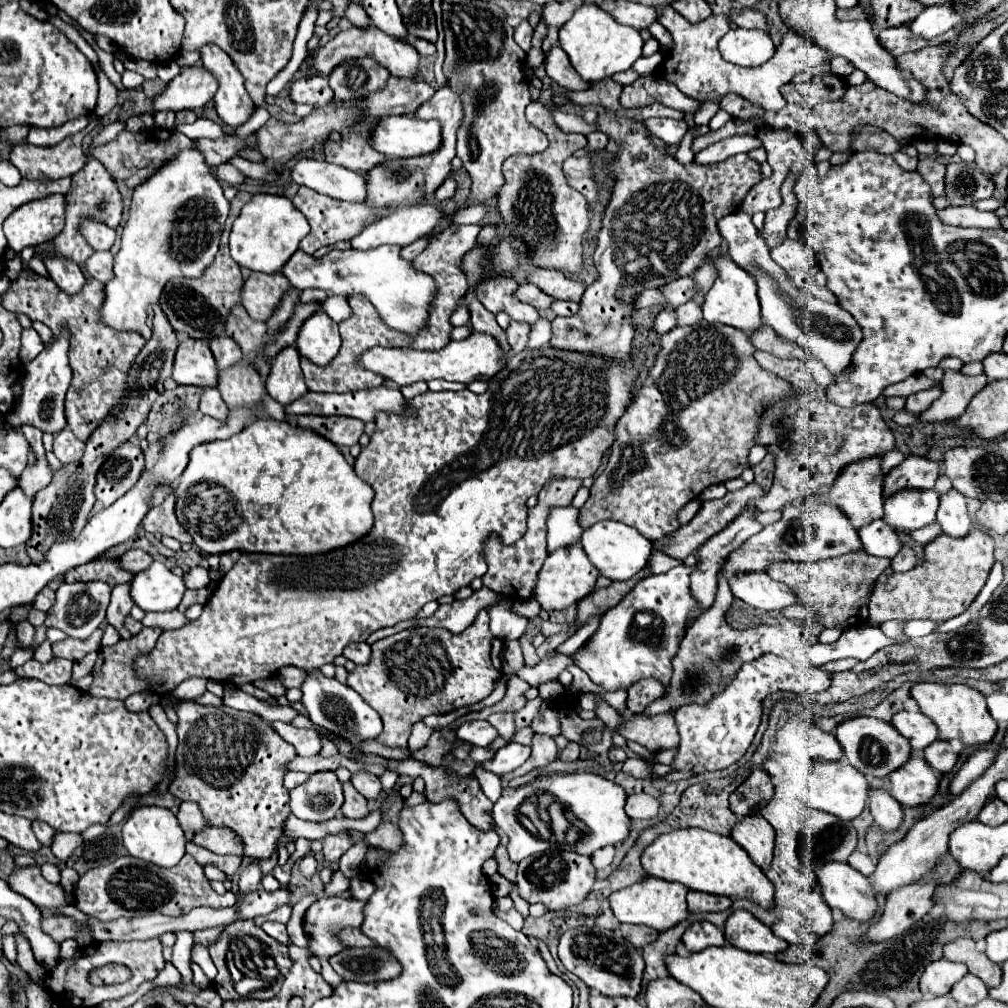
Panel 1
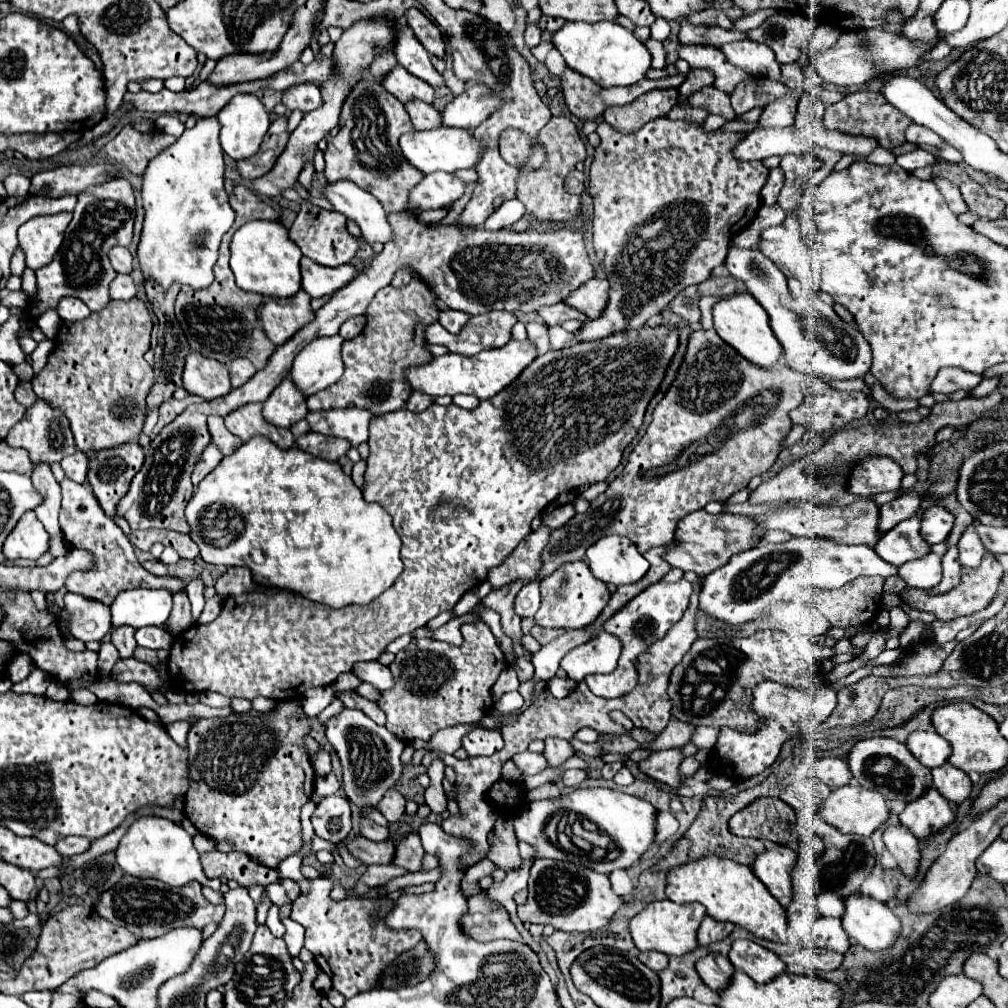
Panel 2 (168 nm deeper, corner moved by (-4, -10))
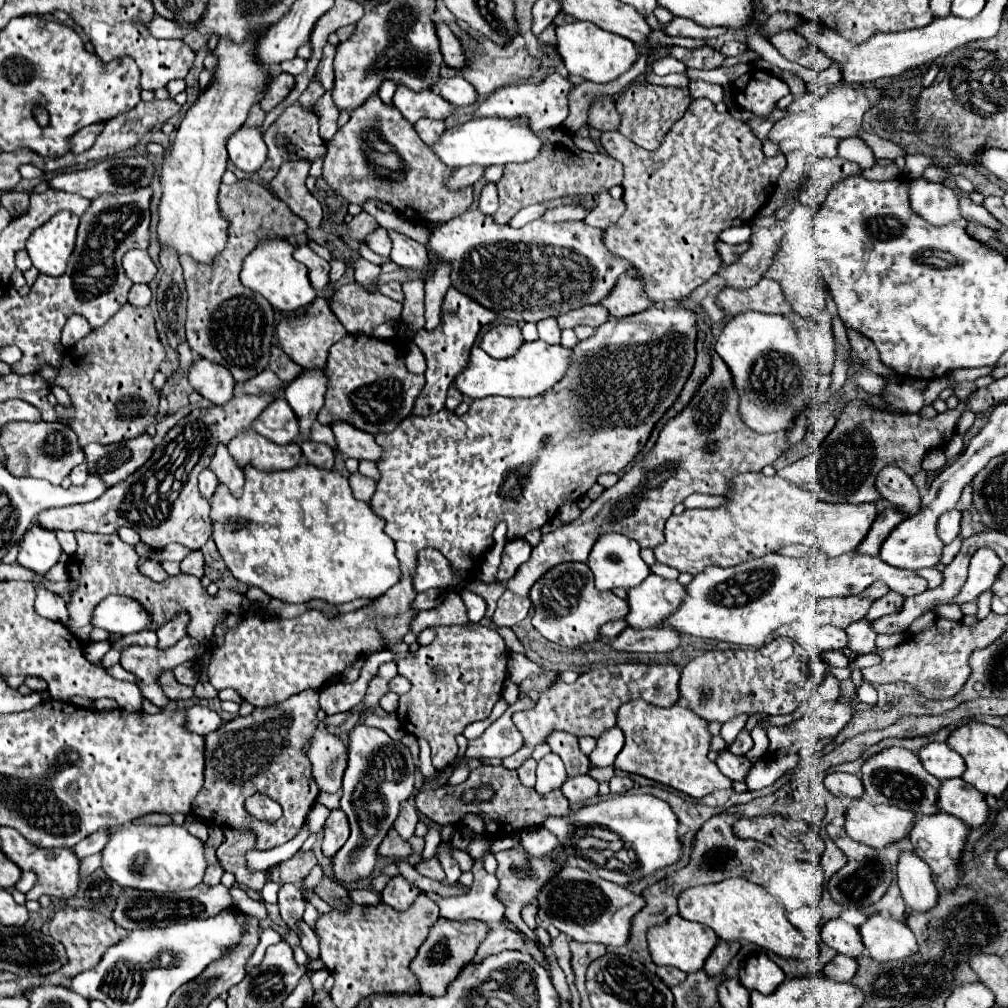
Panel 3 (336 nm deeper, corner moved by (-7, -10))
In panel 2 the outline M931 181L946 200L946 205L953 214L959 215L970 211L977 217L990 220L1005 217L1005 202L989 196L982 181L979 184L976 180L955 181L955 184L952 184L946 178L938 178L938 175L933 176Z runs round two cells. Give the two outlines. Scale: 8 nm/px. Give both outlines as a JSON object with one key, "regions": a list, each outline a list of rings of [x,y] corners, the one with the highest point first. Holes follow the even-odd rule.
{"regions":[[[[938,175],[933,176],[931,181],[934,182],[936,188],[942,194],[943,199],[946,200],[946,205],[953,214],[959,215],[968,211],[968,207],[966,207],[966,203],[962,198],[958,182],[955,181],[955,184],[952,184],[946,178],[938,178]]],[[[976,180],[958,182],[962,198],[968,211],[977,217],[997,220],[1005,217],[1005,202],[989,196],[984,189],[984,182]]]]}

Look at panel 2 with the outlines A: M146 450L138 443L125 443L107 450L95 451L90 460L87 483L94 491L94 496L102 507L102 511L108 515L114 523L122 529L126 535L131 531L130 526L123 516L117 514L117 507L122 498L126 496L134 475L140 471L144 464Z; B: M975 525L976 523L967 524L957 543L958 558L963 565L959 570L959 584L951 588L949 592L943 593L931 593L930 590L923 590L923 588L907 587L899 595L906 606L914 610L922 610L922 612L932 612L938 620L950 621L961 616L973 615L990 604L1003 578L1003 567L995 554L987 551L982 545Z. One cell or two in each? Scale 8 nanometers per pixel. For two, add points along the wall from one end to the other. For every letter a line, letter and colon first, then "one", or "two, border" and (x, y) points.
A: one
B: two, border (986, 550), (976, 566), (963, 565)

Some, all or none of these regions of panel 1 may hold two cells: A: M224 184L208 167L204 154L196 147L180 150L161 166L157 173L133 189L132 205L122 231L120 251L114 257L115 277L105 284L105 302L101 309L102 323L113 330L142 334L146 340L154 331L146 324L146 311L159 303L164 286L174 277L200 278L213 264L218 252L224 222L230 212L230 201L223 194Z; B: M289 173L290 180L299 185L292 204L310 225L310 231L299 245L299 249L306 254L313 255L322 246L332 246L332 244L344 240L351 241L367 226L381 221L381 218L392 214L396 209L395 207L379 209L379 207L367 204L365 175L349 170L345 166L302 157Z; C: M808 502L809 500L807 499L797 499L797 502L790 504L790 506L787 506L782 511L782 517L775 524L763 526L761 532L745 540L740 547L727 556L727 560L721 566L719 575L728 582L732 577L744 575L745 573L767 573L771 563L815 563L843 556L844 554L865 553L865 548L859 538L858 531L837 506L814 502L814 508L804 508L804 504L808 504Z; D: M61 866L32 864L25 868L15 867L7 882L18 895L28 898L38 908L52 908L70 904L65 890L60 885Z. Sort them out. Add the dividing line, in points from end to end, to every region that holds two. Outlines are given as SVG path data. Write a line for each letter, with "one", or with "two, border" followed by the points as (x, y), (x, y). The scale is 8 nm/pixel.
A: one
B: two, border (299, 186), (305, 185), (337, 199), (366, 203)
C: one
D: two, border (41, 867), (40, 872), (49, 881), (59, 883)

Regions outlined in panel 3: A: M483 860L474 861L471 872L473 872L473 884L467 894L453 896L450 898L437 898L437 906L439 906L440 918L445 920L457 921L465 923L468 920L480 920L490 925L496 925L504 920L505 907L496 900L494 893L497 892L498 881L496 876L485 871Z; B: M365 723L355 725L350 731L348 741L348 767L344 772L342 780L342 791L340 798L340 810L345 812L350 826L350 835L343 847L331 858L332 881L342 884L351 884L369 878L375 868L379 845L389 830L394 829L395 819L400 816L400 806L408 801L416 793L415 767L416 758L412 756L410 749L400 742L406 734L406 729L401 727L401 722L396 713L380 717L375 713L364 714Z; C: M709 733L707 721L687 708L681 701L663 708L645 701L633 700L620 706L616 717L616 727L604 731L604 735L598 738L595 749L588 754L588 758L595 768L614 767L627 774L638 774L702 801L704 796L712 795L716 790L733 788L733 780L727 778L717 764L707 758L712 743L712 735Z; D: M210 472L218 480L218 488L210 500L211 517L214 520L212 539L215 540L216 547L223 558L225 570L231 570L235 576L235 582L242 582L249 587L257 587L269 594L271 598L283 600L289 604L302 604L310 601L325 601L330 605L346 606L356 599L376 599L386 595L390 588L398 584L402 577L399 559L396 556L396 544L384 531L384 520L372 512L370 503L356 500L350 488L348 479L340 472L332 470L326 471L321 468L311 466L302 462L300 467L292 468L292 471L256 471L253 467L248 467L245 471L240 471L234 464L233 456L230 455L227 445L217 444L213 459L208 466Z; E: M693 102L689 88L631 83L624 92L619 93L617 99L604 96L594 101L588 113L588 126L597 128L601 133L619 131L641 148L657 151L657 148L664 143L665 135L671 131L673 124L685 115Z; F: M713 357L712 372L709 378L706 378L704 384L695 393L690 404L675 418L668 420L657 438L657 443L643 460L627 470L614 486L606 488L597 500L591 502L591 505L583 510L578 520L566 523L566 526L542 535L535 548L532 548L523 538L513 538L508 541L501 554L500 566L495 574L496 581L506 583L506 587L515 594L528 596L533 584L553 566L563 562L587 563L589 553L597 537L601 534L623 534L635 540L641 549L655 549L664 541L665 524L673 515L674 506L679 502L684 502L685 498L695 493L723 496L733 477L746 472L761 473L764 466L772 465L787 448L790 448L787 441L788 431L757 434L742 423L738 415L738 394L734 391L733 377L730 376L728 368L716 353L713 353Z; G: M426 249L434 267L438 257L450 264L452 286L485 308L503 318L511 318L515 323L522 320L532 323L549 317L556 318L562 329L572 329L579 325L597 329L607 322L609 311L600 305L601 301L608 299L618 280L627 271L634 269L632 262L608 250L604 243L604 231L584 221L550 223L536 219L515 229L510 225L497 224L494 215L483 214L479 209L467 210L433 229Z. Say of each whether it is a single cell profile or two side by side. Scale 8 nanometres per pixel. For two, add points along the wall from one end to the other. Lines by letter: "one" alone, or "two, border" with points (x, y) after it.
A: one
B: two, border (364, 725), (382, 729), (389, 736), (399, 741)
C: two, border (615, 727), (622, 733), (624, 739), (622, 748), (614, 760), (614, 766)
D: two, border (244, 471), (243, 490), (239, 498), (222, 483), (218, 485)
E: two, border (614, 99), (615, 110), (619, 116), (618, 130)
F: two, border (532, 548), (528, 559), (505, 582)
G: two, border (599, 305), (587, 304), (555, 317)

